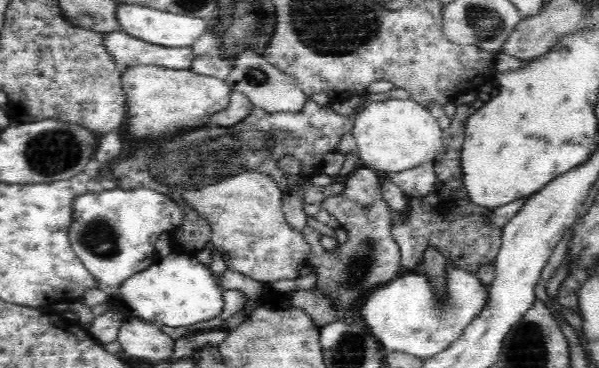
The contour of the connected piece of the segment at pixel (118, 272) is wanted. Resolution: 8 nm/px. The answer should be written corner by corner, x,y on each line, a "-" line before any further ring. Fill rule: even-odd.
108,187
101,193
88,192
74,201
74,220
69,231
71,248
96,279
98,288
109,297
109,310
95,316
89,329
95,337
99,337
99,341
109,343
118,339
120,325
133,318
123,303
123,283
159,260
155,250
159,235
165,232
172,235
182,226
183,220
184,210
181,206
165,195
147,189

